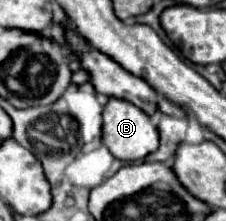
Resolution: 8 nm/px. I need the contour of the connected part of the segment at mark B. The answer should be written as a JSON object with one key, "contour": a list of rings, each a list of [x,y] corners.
{"contour":[[[110,98],[104,112],[102,112],[102,118],[104,118],[102,144],[112,152],[114,158],[134,162],[134,160],[142,160],[146,154],[158,150],[158,130],[156,130],[156,126],[134,104],[126,102],[126,100]]]}

